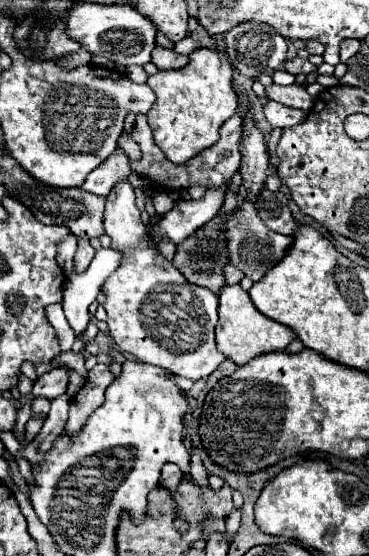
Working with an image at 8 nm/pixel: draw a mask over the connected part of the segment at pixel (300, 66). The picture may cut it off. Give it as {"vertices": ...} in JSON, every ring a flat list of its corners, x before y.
{"vertices":[[293,58,293,60,287,60,285,62,285,70,289,72,289,74,299,74,299,72,303,72,303,74,309,74,309,72,313,72,315,70,315,66,309,62,309,60,305,60,305,58]]}

